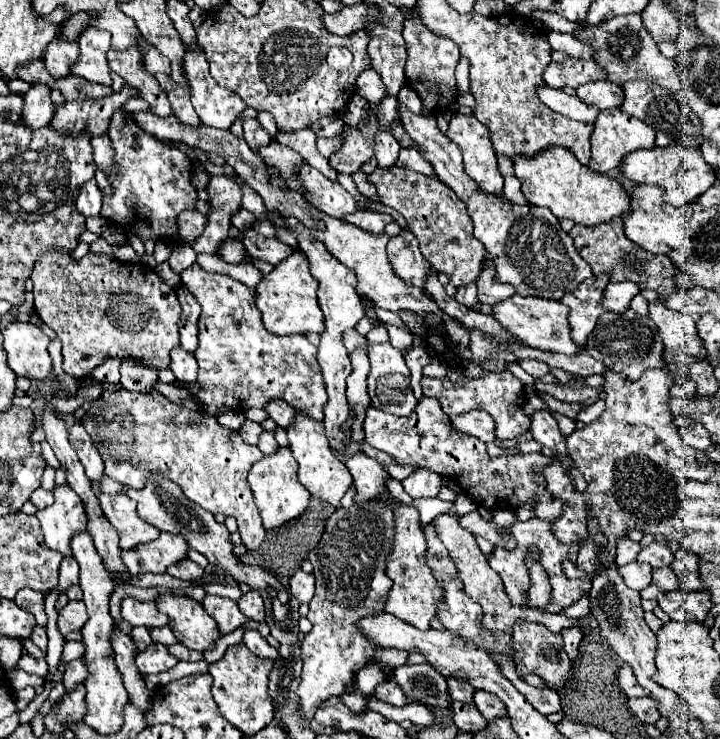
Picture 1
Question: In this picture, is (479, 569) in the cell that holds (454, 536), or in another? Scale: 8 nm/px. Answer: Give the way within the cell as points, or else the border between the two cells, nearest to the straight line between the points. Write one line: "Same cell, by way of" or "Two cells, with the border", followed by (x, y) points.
Same cell, by way of (472, 549)

